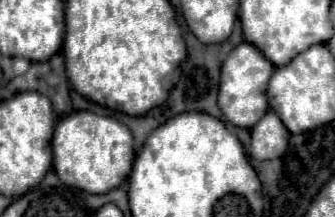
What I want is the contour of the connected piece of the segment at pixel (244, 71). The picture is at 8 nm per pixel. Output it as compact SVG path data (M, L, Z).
M251 43L237 45L227 59L221 65L221 81L219 81L219 109L223 111L225 119L235 127L251 129L265 113L267 113L267 97L265 89L269 83L269 77L273 75L273 63L267 61L259 49L255 49Z

